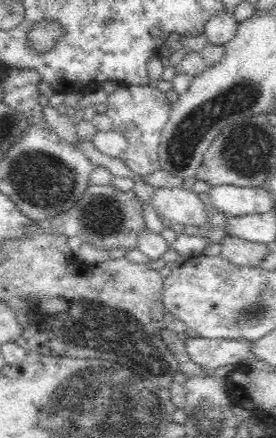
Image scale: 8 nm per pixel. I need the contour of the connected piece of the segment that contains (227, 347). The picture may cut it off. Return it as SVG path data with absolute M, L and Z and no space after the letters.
M191 334L185 340L186 352L194 363L200 367L213 372L219 366L226 364L237 365L242 361L251 359L257 360L251 352L252 340L212 340L200 338Z

